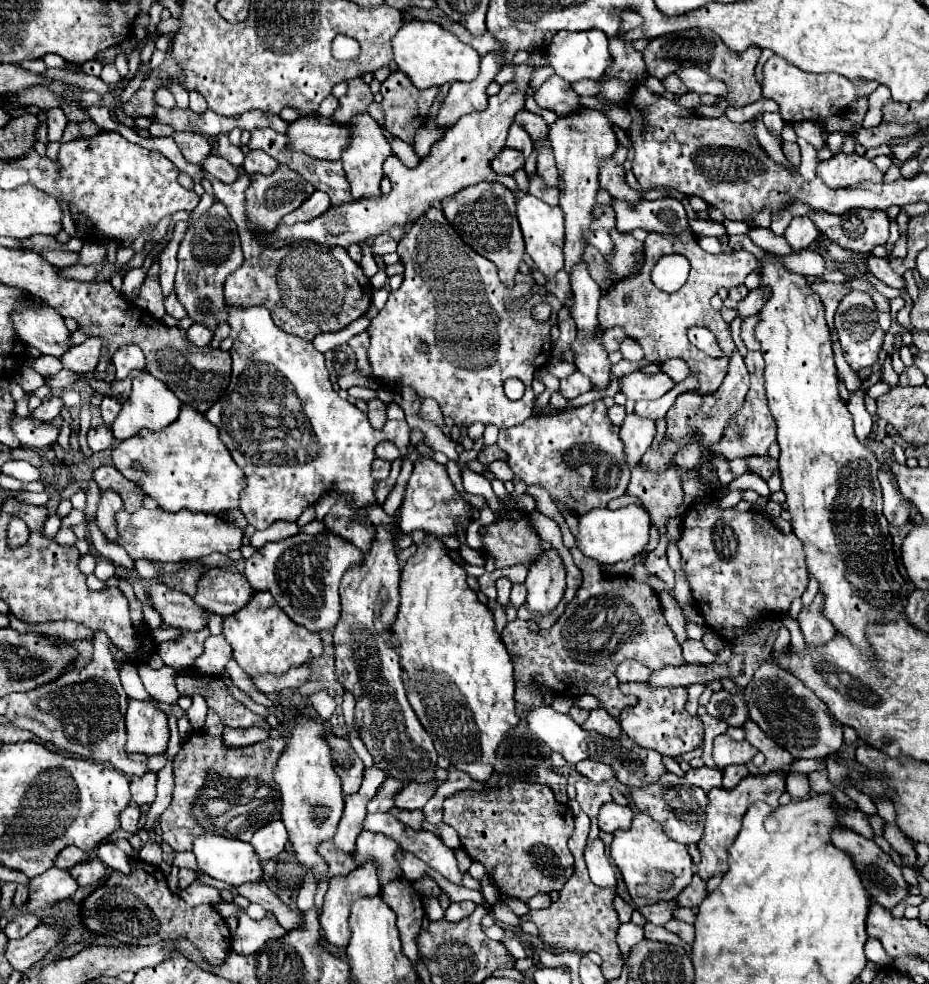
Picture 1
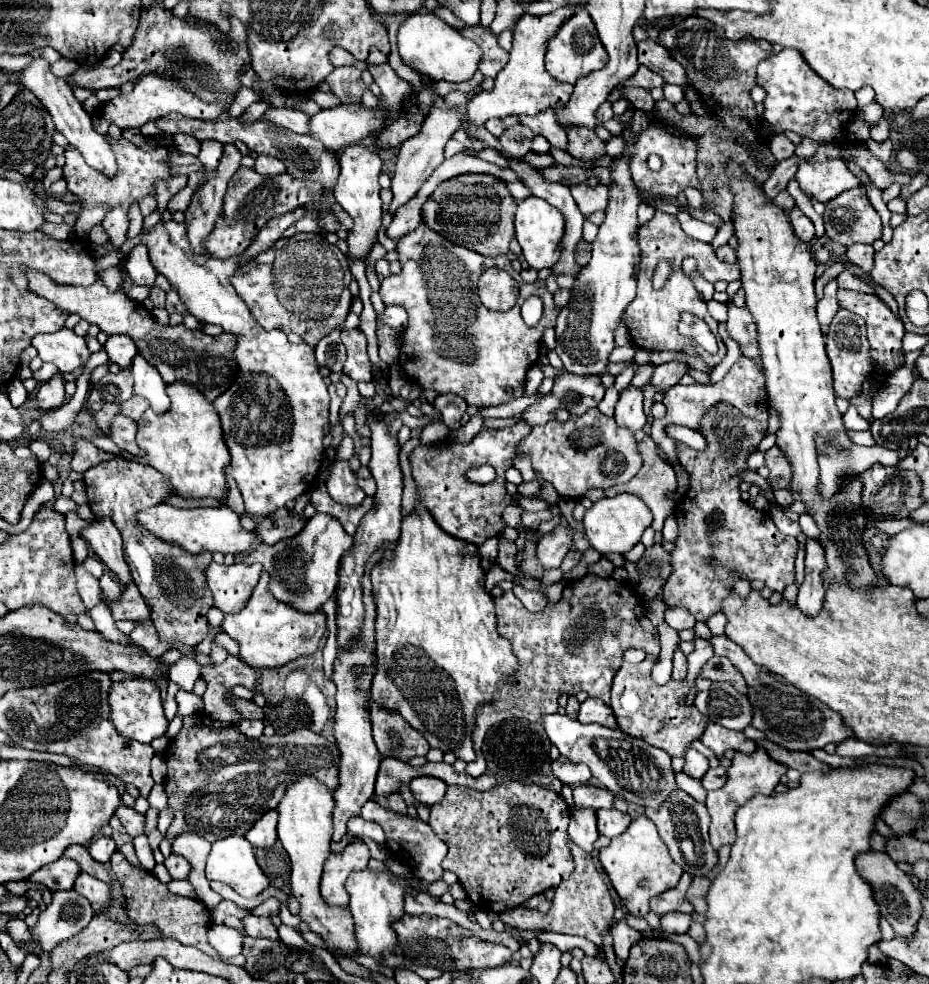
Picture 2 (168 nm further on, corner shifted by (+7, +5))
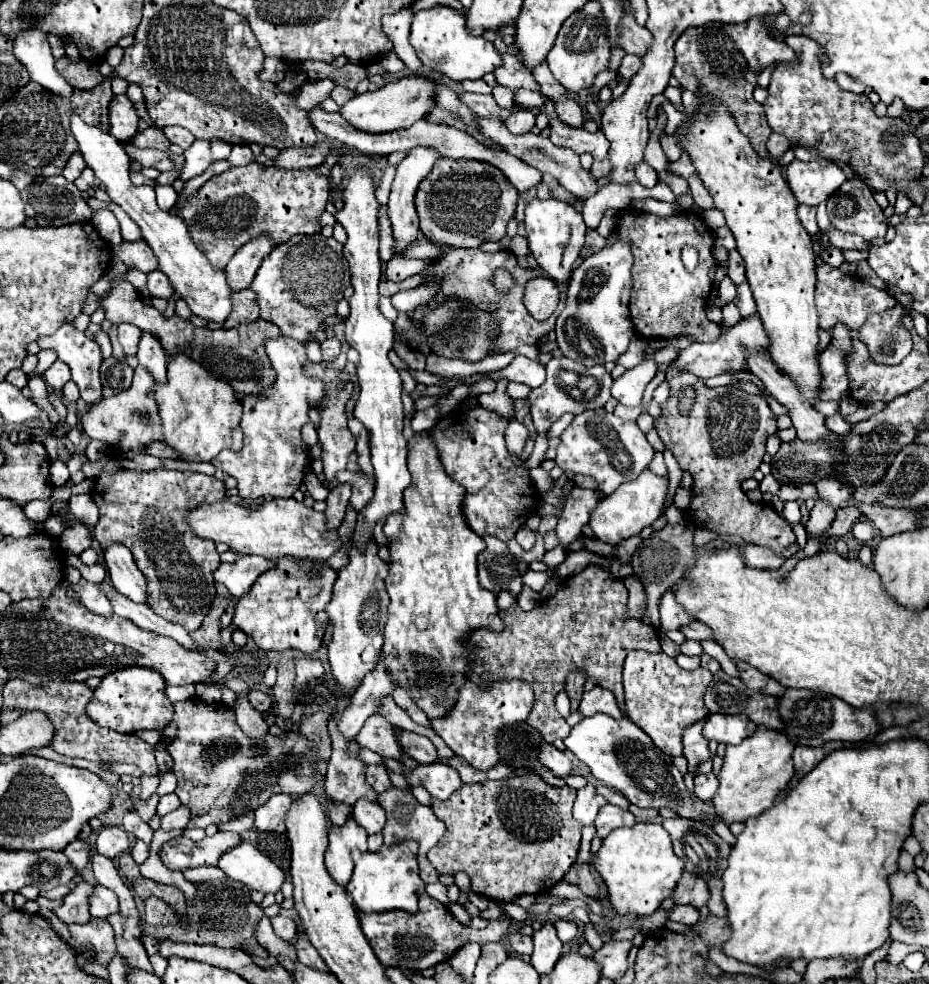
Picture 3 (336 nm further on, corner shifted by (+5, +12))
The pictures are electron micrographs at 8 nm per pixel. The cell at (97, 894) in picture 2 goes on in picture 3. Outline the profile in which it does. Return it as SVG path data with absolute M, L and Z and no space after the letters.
M95 883L95 893L89 899L91 905L91 917L95 915L113 915L117 913L117 895L113 895L113 891L109 891L107 887Z

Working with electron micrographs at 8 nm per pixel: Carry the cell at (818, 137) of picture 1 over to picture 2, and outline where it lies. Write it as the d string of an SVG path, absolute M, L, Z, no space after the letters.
M801 136L801 142L799 142L799 146L797 146L797 156L803 156L803 158L807 158L807 156L813 156L815 152L817 152L817 148L819 148L819 144L817 142L811 142L811 138L807 138L807 136Z

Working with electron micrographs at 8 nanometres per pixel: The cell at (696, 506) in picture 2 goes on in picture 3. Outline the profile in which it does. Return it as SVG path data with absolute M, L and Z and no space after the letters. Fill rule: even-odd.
M673 363L667 369L667 383L669 383L671 393L669 393L667 403L661 405L661 417L655 421L655 429L657 429L659 437L661 437L661 441L665 443L665 447L679 461L681 469L687 469L691 473L693 481L695 481L693 489L691 489L693 491L693 501L691 501L691 507L689 507L689 517L703 523L705 529L711 529L715 533L739 535L747 543L769 547L775 553L781 553L785 547L795 543L795 533L791 531L789 523L785 519L781 519L779 513L773 507L769 507L767 503L751 503L747 499L747 495L739 487L741 481L753 477L755 469L763 461L767 437L777 431L777 421L775 421L773 411L769 409L767 399L761 397L761 395L751 395L751 393L747 393L747 391L743 391L743 389L739 389L735 385L707 387L693 373L677 371L677 367L673 367ZM685 385L689 385L689 387L693 387L697 391L697 401L695 401L689 415L681 415L679 407L677 407L679 389L685 387Z

